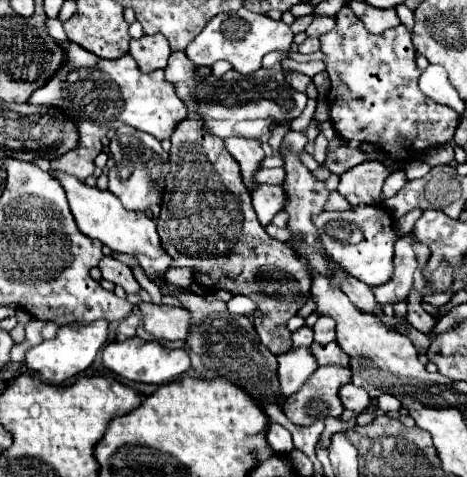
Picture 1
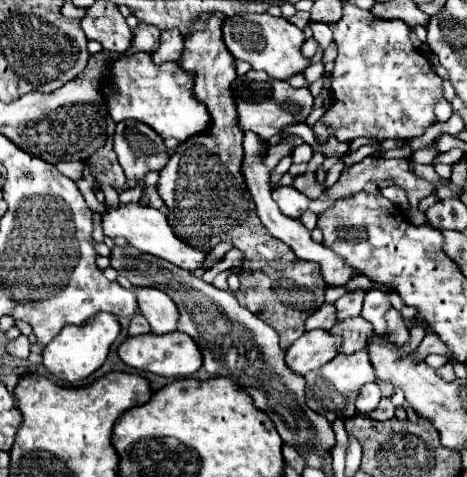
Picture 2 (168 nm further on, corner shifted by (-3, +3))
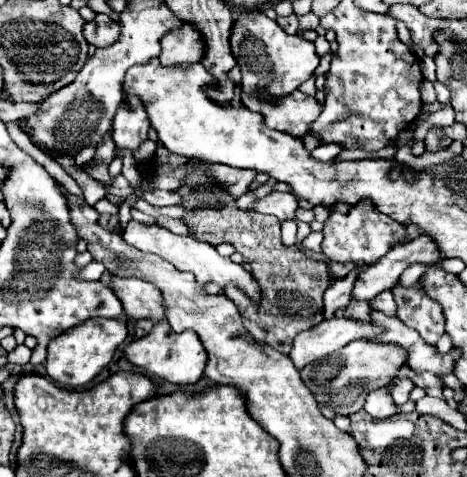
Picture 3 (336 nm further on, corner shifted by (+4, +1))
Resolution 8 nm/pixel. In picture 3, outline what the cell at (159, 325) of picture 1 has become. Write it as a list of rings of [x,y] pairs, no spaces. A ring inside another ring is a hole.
[[[112,278],[112,290],[120,298],[124,312],[132,320],[166,320],[166,306],[160,290],[136,278]]]

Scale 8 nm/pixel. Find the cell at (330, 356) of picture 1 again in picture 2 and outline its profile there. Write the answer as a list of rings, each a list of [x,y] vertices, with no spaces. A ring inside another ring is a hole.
[[[355,316],[355,318],[347,318],[347,320],[337,322],[331,328],[331,334],[343,336],[341,352],[351,354],[351,352],[357,352],[367,346],[367,338],[373,334],[373,326],[363,316]]]

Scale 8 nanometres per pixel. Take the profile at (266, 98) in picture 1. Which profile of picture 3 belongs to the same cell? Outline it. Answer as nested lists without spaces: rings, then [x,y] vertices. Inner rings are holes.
[[[298,90],[294,94],[274,98],[270,94],[246,94],[242,92],[242,104],[254,112],[264,114],[264,124],[268,128],[288,132],[292,136],[308,134],[308,124],[320,114],[316,98],[306,96]]]

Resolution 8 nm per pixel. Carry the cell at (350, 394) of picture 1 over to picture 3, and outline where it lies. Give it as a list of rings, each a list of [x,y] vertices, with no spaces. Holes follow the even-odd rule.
[[[384,388],[374,390],[372,394],[366,396],[364,410],[366,410],[368,414],[372,414],[374,418],[388,418],[388,416],[396,414],[396,406],[394,406],[392,398],[386,394]]]

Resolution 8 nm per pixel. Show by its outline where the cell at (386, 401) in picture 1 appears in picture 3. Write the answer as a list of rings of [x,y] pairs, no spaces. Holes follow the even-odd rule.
[[[400,378],[392,391],[392,398],[396,405],[402,405],[409,400],[410,392],[415,384],[409,378]]]

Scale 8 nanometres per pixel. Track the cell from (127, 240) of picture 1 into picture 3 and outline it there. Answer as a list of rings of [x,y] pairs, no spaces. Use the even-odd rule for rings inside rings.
[[[130,220],[126,230],[122,232],[122,238],[124,242],[128,242],[130,246],[142,250],[142,252],[150,252],[150,254],[156,254],[160,256],[162,260],[170,262],[172,266],[176,266],[178,270],[188,270],[196,276],[196,280],[200,284],[208,284],[208,282],[216,282],[218,286],[226,286],[226,284],[236,284],[240,290],[244,290],[252,300],[260,300],[260,288],[258,284],[252,280],[250,272],[244,270],[244,266],[240,264],[234,264],[230,258],[224,258],[216,252],[216,248],[208,242],[200,242],[200,240],[194,240],[190,236],[178,236],[174,232],[170,232],[168,228],[162,228],[158,224],[140,224],[136,220]]]

